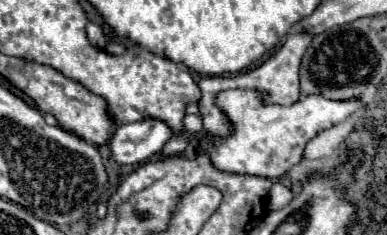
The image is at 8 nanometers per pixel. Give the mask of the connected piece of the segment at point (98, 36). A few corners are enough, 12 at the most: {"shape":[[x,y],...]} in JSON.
{"shape":[[88,22],[88,38],[96,48],[104,48],[104,32],[96,22]]}

